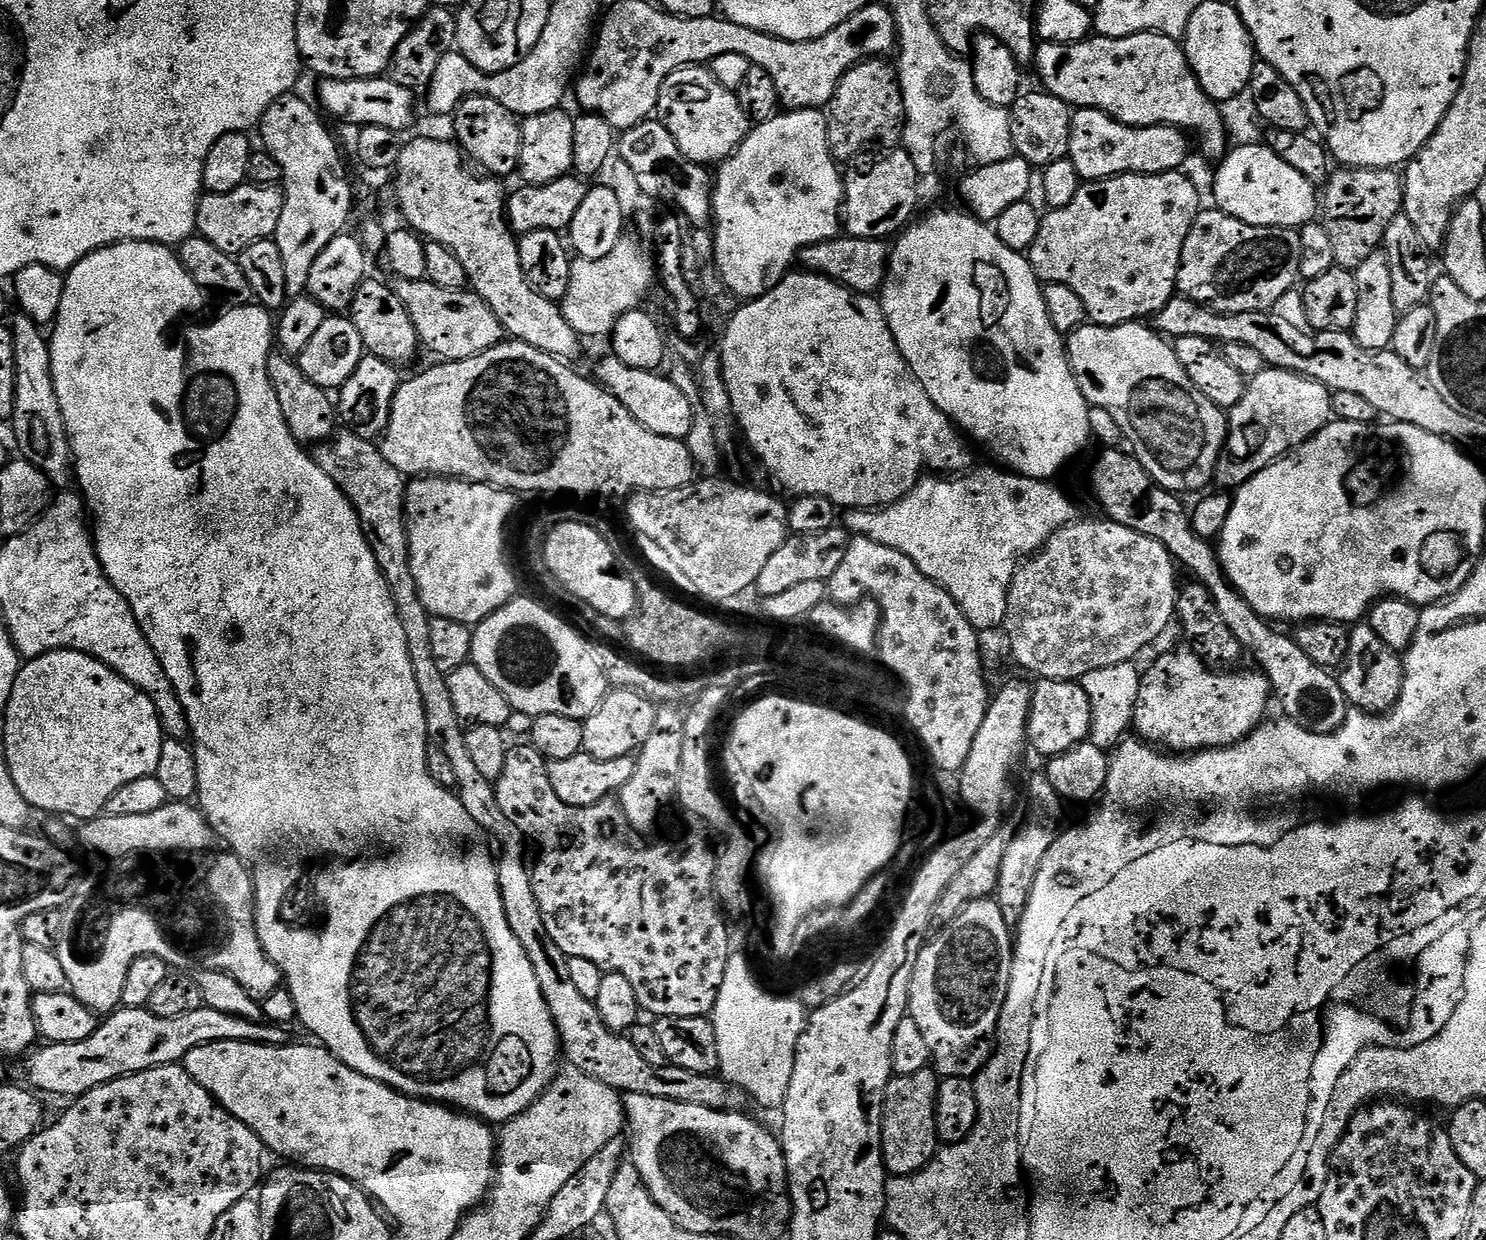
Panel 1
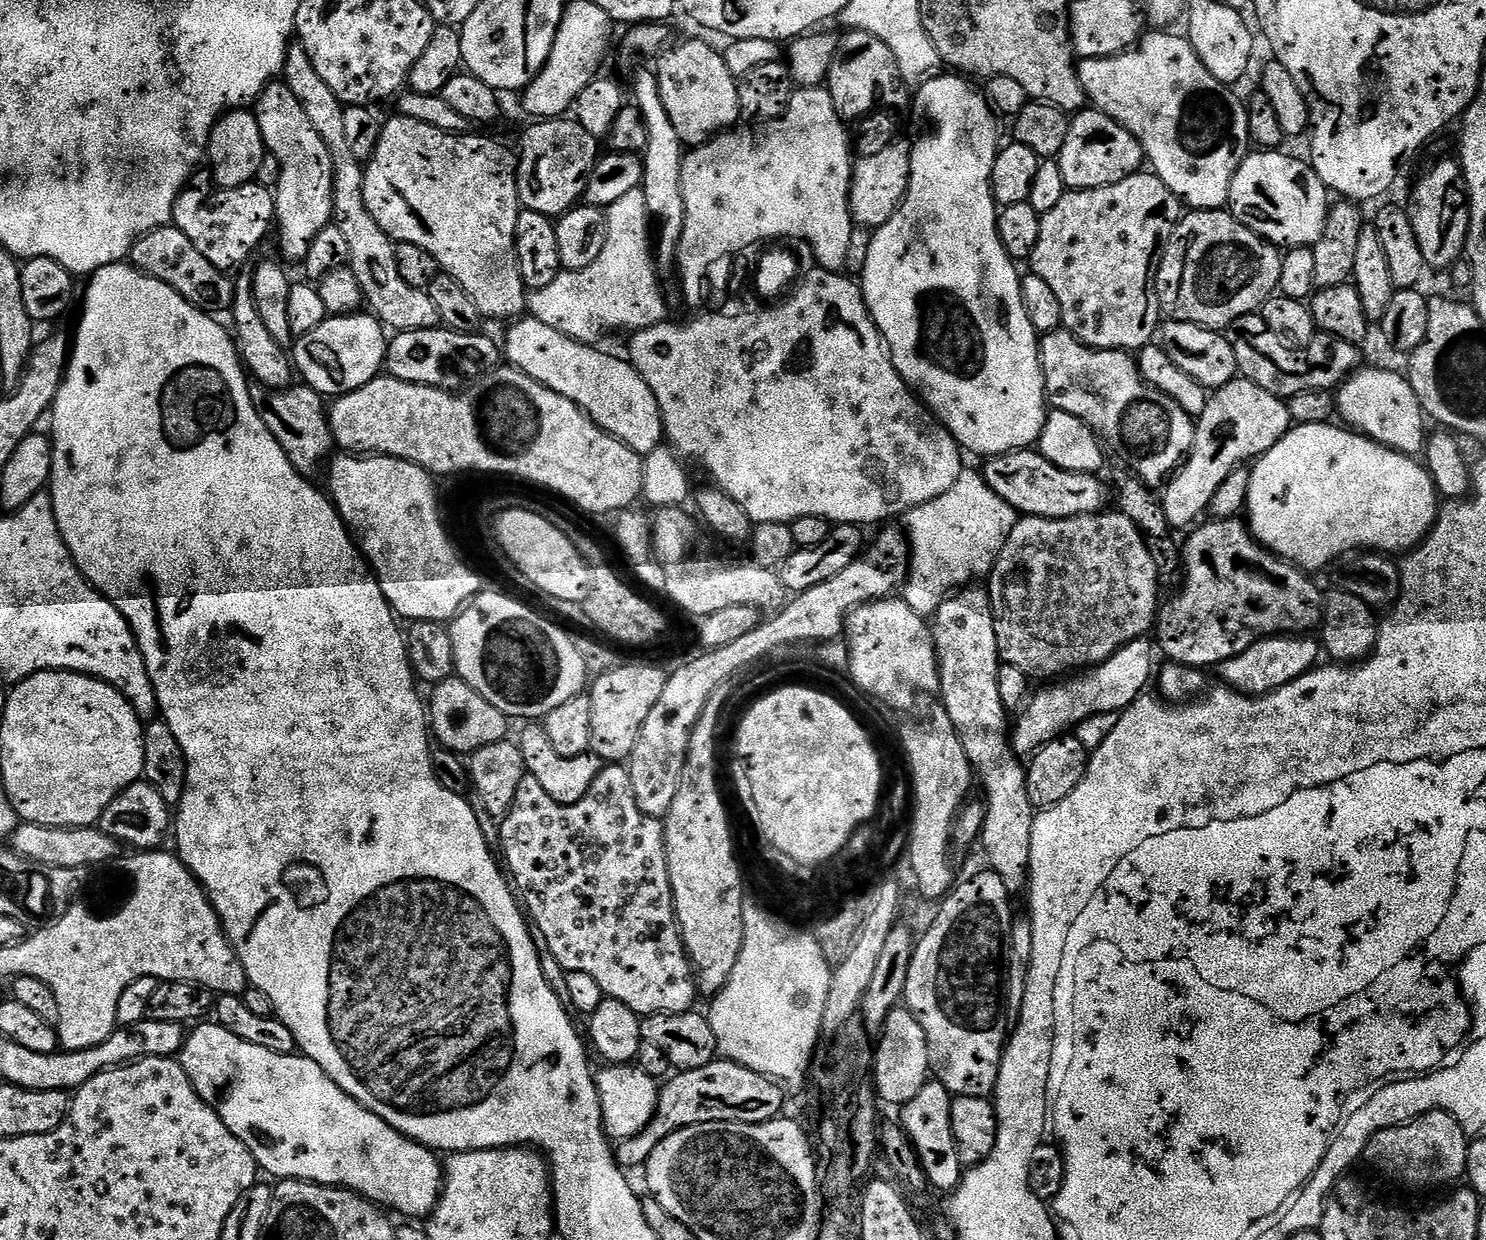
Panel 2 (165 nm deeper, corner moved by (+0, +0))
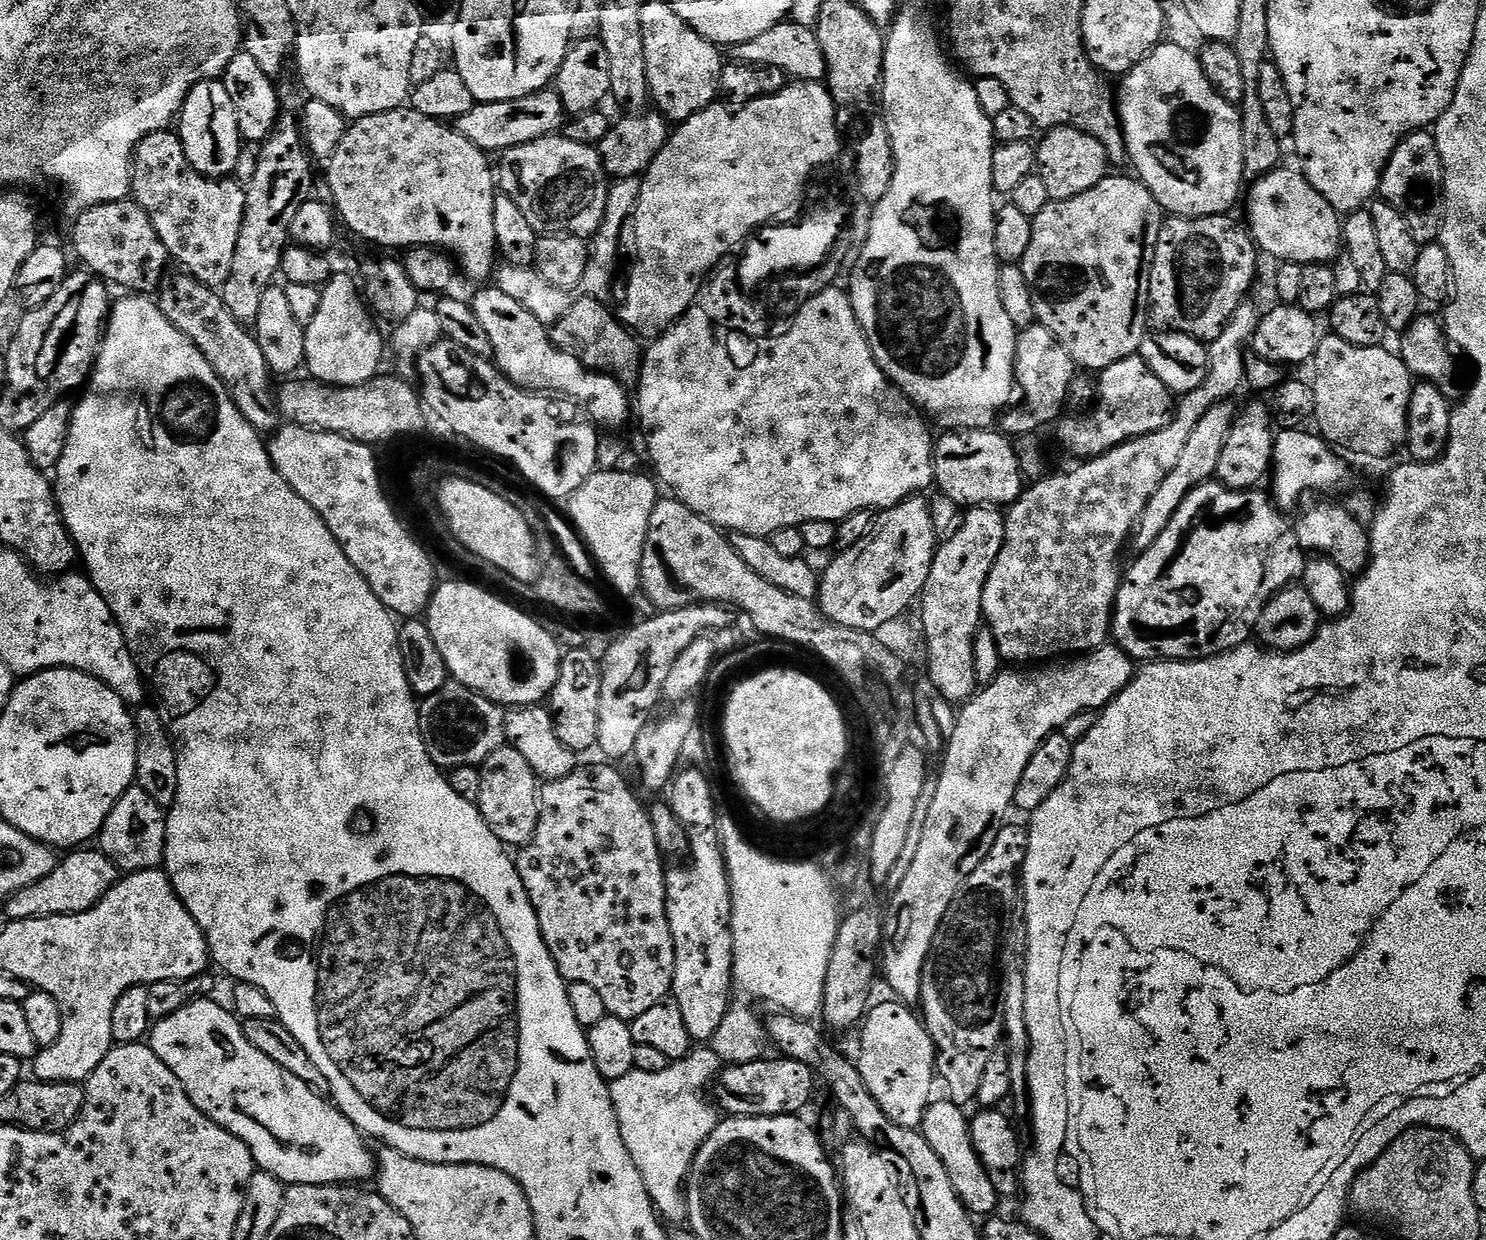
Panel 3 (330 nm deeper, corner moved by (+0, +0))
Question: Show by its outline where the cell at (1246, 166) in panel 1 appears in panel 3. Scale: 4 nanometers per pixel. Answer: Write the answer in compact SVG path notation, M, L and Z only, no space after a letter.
M1281 166L1275 172L1266 174L1261 180L1251 185L1252 193L1248 196L1248 220L1252 239L1261 253L1273 256L1276 262L1290 264L1326 264L1336 260L1342 251L1342 216L1341 213L1324 200L1318 190L1304 177L1303 171L1291 172L1287 166Z

